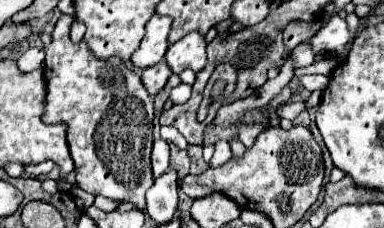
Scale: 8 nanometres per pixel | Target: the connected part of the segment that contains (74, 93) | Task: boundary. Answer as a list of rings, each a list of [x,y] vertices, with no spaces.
[[[61,16],[53,30],[53,40],[45,46],[45,82],[47,96],[41,120],[45,124],[65,124],[67,126],[67,146],[75,164],[75,180],[79,188],[97,196],[107,196],[121,202],[131,202],[139,210],[145,210],[145,192],[153,186],[151,176],[151,144],[153,144],[153,98],[149,98],[141,78],[127,68],[119,58],[99,60],[85,40],[73,44],[69,38],[73,18]]]

